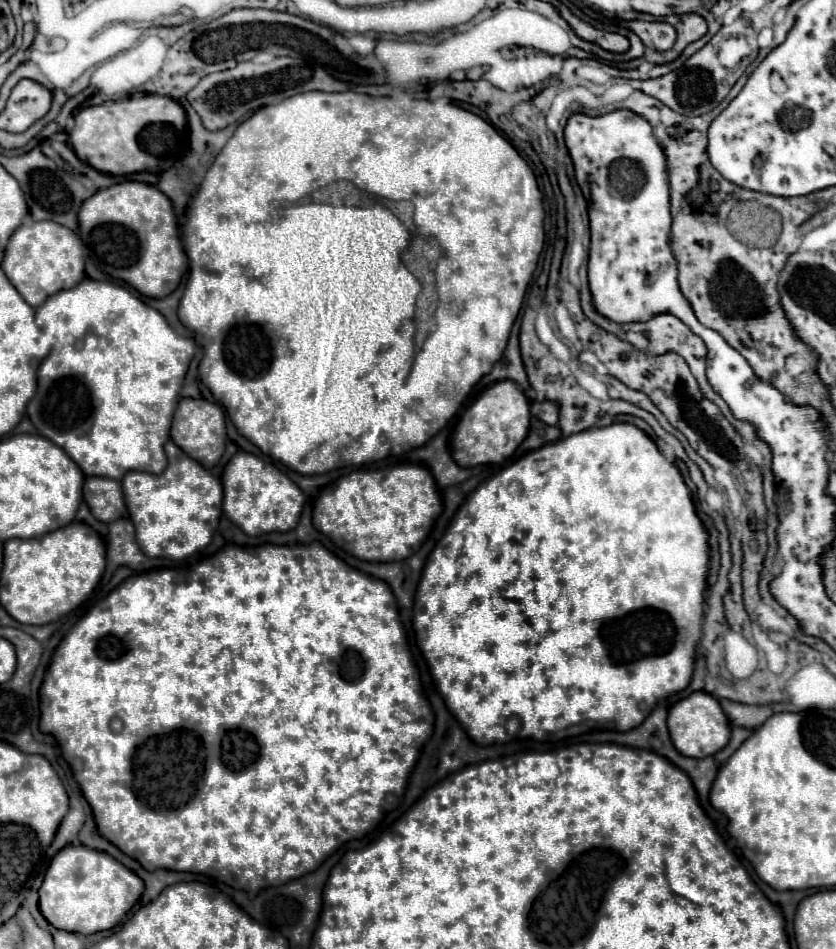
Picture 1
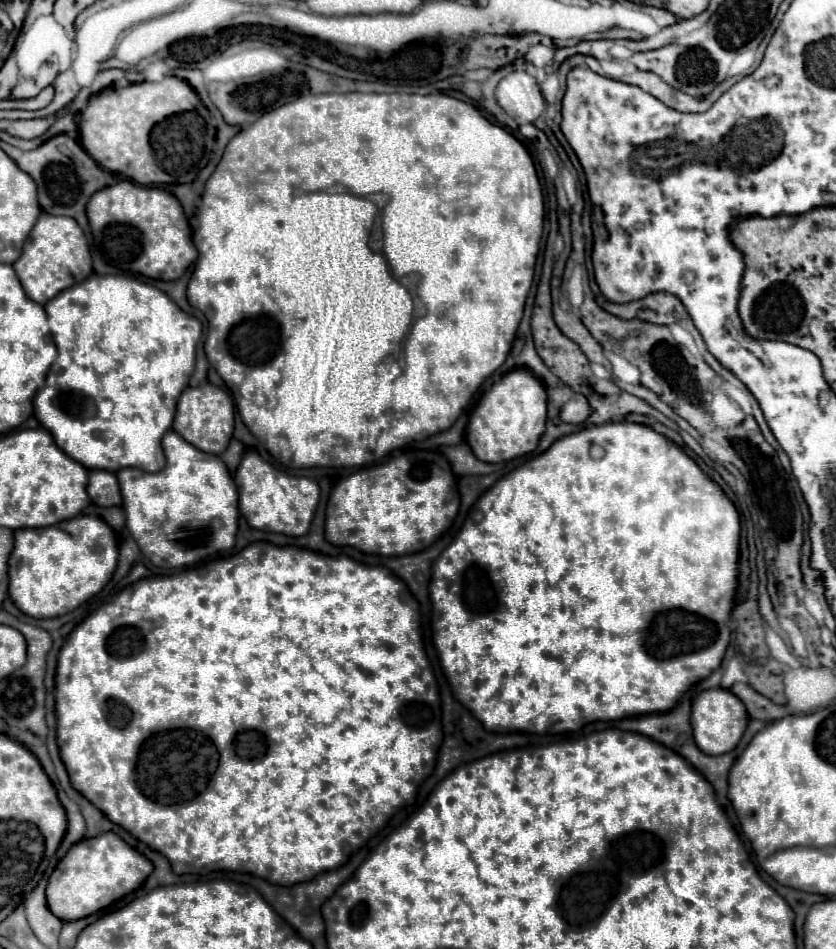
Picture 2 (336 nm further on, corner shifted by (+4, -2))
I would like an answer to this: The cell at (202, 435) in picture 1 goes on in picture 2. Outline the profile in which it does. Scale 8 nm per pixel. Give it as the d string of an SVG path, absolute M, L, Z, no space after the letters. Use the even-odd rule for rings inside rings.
M207 383L199 387L187 387L181 393L173 429L197 449L203 449L205 453L221 455L231 441L233 427L235 427L235 405L231 395L225 389Z

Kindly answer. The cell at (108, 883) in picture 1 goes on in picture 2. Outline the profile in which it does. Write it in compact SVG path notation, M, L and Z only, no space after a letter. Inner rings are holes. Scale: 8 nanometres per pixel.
M103 833L91 839L83 839L75 843L67 855L59 861L47 885L47 903L53 915L63 921L75 921L89 917L117 899L125 897L133 889L139 889L143 881L153 871L153 863L129 847L115 833Z

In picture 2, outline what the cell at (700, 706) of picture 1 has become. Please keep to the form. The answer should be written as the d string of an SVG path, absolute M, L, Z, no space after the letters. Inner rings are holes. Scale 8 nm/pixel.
M707 689L699 693L693 701L693 713L691 713L691 727L695 733L695 741L699 749L707 755L723 755L737 747L739 739L743 737L749 723L749 715L745 705L739 697L735 697L727 689Z

